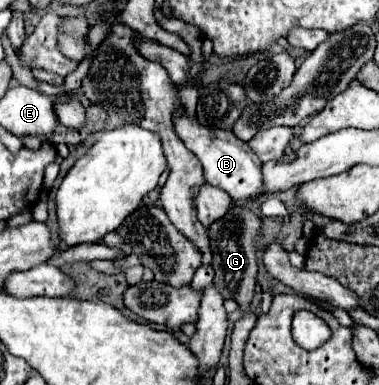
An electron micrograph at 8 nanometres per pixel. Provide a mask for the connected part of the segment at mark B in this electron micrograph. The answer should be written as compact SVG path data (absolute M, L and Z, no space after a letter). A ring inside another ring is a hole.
M182 110L182 116L174 120L174 128L178 128L178 136L182 136L186 148L190 148L190 152L194 152L196 158L202 162L208 184L226 190L232 200L246 200L262 194L262 162L248 148L246 142L238 140L232 132L218 132L216 128L198 124L196 116L188 116L186 110Z

